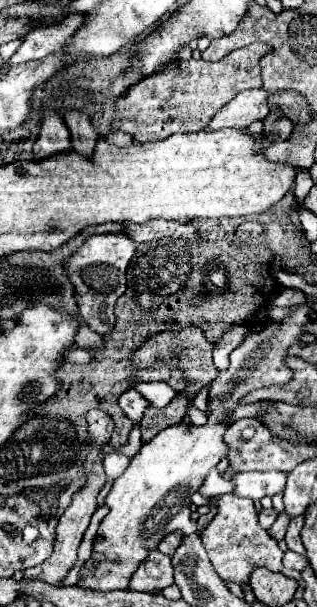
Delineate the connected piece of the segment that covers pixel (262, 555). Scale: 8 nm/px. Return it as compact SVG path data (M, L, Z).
M233 493L221 495L217 503L217 515L209 523L209 527L201 535L203 545L209 553L209 559L215 571L223 577L223 581L233 581L237 585L247 583L253 567L267 567L269 571L281 571L281 557L283 551L279 549L277 541L261 529L258 523L258 512L251 499L241 499Z

